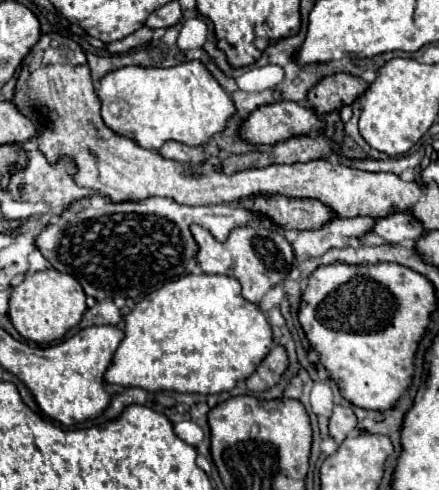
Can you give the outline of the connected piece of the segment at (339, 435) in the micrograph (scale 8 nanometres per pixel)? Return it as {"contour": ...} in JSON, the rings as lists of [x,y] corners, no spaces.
{"contour":[[[336,405],[336,411],[332,413],[332,419],[330,419],[330,435],[342,443],[348,433],[352,429],[356,429],[356,415],[352,411],[352,407],[342,407],[342,405]]]}

